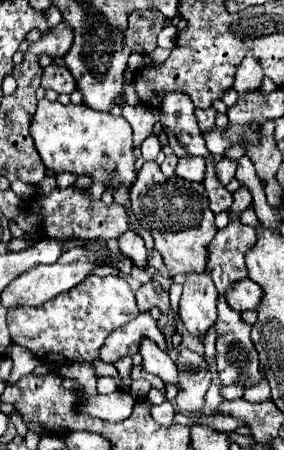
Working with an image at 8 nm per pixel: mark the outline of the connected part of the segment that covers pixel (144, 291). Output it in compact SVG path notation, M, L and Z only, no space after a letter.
M142 284L138 290L136 290L136 302L138 302L138 308L140 312L148 312L152 306L158 306L160 312L168 314L170 312L170 300L168 300L168 294L156 294L156 290L152 288L152 284Z

